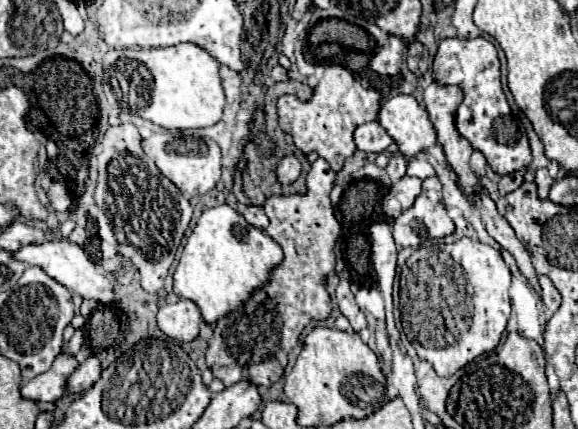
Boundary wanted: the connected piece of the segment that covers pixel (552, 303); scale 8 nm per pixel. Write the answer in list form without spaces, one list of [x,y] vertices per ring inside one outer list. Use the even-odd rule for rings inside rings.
[[[542,275],[542,277],[540,277],[540,287],[542,287],[542,299],[544,299],[546,307],[548,307],[550,311],[556,311],[556,309],[560,307],[562,297],[560,297],[558,289],[552,285],[550,277],[544,277],[544,275]]]

